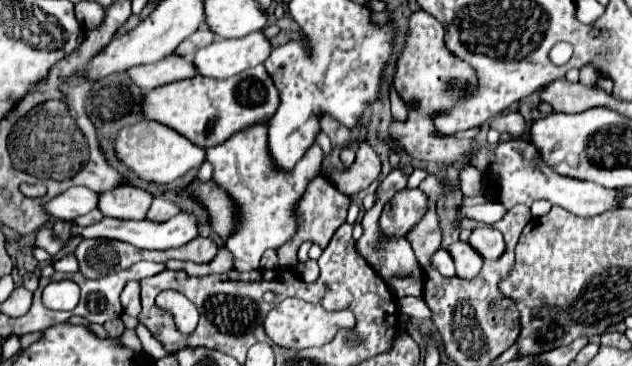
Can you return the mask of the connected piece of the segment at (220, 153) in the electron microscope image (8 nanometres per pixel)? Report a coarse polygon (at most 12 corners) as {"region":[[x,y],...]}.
{"region":[[266,126],[206,150],[236,208],[226,248],[238,272],[298,232],[298,202],[320,174],[314,144],[270,174]]}

